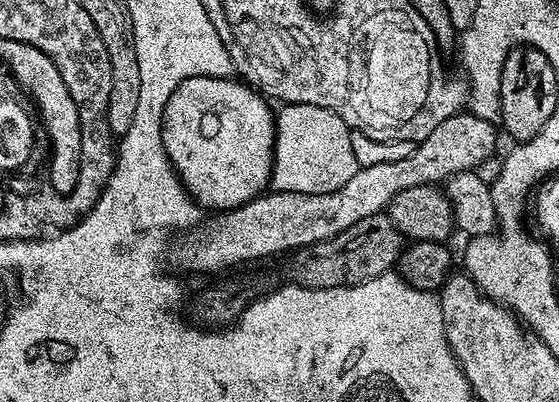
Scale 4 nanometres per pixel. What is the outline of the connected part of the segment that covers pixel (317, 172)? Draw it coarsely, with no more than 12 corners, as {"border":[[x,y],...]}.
{"border":[[321,105],[275,116],[270,186],[333,193],[357,173],[352,128]]}

